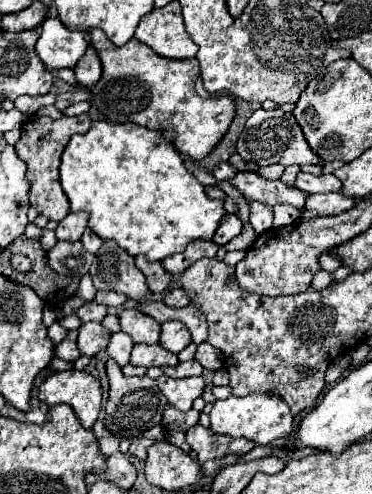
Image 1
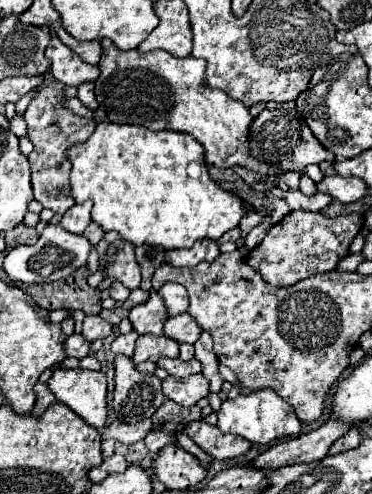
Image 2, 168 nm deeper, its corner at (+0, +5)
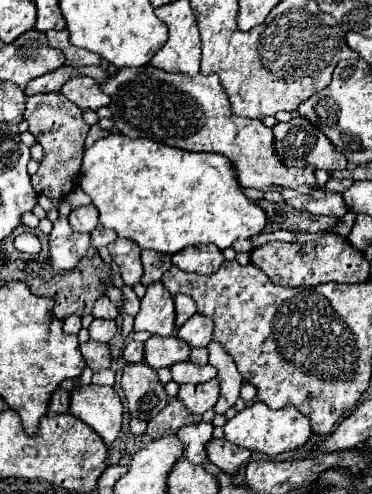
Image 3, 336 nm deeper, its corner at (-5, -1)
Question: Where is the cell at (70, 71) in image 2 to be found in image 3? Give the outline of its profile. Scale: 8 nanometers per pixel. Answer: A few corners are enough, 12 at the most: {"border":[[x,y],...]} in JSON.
{"border":[[87,75],[69,79],[61,93],[81,109],[109,105],[109,97]]}

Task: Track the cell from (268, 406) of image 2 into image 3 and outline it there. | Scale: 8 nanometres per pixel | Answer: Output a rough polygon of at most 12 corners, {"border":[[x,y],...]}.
{"border":[[247,405],[225,439],[267,455],[305,445],[309,419],[295,407]]}

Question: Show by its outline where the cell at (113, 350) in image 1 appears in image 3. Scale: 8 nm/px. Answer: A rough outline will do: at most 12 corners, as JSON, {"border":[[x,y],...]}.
{"border":[[131,341],[123,349],[127,363],[143,361],[143,343]]}

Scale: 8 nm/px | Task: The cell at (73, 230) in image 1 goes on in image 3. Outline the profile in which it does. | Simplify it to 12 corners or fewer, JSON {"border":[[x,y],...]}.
{"border":[[93,205],[73,209],[73,231],[91,233],[99,225]]}

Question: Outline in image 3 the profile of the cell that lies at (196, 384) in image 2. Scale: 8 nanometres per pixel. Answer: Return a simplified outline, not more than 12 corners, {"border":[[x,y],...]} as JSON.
{"border":[[219,381],[181,385],[177,399],[197,415],[213,409]]}

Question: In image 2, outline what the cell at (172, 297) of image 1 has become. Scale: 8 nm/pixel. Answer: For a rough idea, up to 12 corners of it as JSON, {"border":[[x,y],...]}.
{"border":[[166,283],[158,293],[170,315],[188,309],[188,293],[182,285]]}

